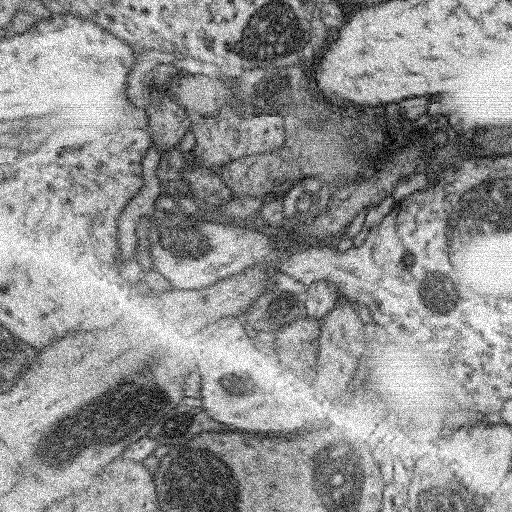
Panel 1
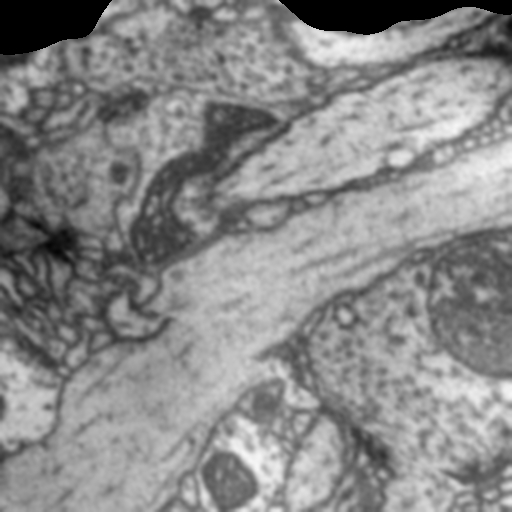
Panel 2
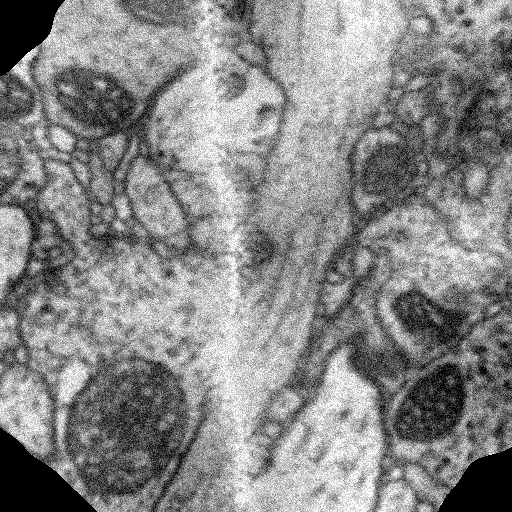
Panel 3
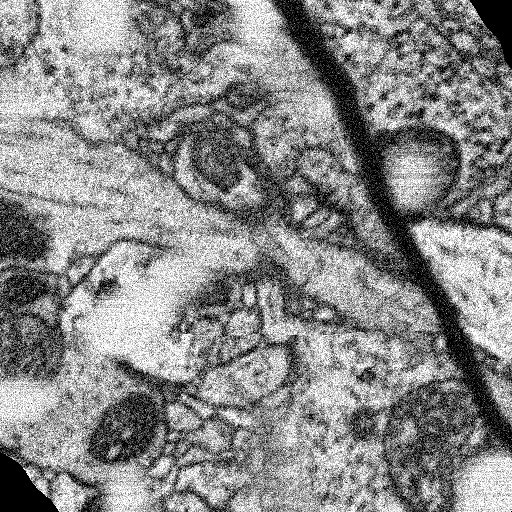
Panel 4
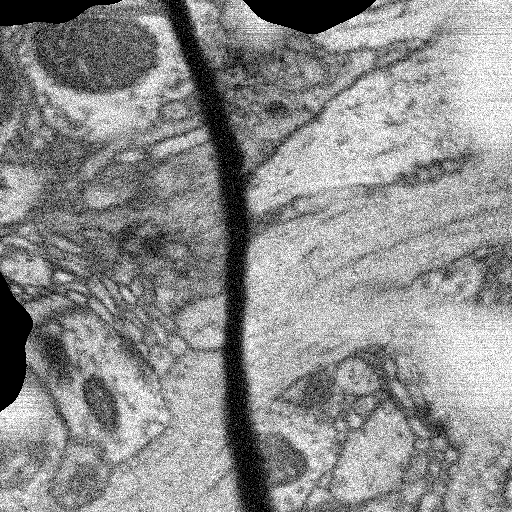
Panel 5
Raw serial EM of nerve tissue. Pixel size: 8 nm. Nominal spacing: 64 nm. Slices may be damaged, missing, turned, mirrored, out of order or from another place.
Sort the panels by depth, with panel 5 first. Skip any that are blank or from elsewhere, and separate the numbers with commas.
5, 2, 3, 4, 1

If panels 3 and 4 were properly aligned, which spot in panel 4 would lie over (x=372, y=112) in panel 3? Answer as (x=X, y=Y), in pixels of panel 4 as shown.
(x=153, y=161)

